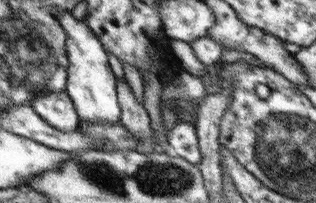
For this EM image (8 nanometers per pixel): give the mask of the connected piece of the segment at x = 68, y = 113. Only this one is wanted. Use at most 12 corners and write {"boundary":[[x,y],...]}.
{"boundary":[[65,91],[37,93],[31,105],[59,131],[81,124]]}

